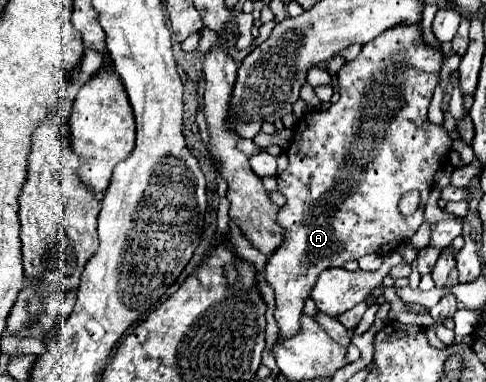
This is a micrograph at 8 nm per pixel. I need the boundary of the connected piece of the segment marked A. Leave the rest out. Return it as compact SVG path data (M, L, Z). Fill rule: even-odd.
M399 23L365 43L353 61L345 61L337 73L341 97L335 105L327 111L305 113L295 123L293 141L287 147L289 165L277 177L279 193L287 199L277 221L287 229L287 235L265 265L265 281L273 289L277 303L273 317L279 327L279 339L289 339L301 331L303 307L321 271L341 267L345 261L357 261L369 253L379 253L383 247L385 253L391 253L411 239L425 221L423 207L433 189L433 175L447 163L453 143L445 127L433 125L427 119L427 107L439 83L441 63L441 47L431 47L423 41L421 25ZM411 189L421 193L421 205L415 215L403 217L397 203L399 197Z

